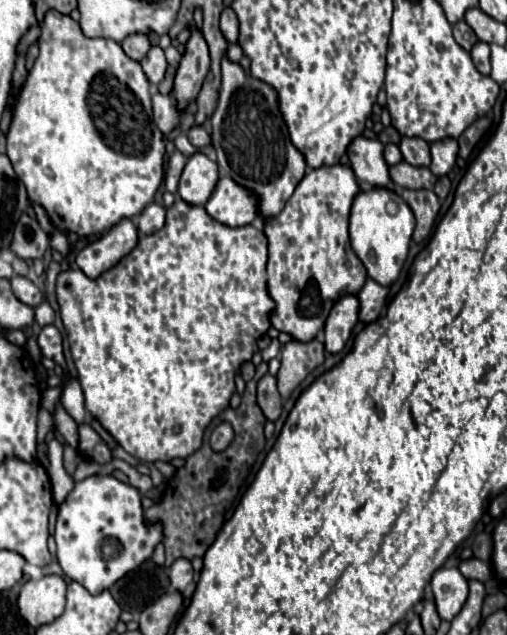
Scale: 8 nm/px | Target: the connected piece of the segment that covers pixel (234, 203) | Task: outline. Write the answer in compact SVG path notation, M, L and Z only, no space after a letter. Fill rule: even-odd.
M221 177L205 203L205 211L227 227L241 227L257 221L257 199L231 177Z

